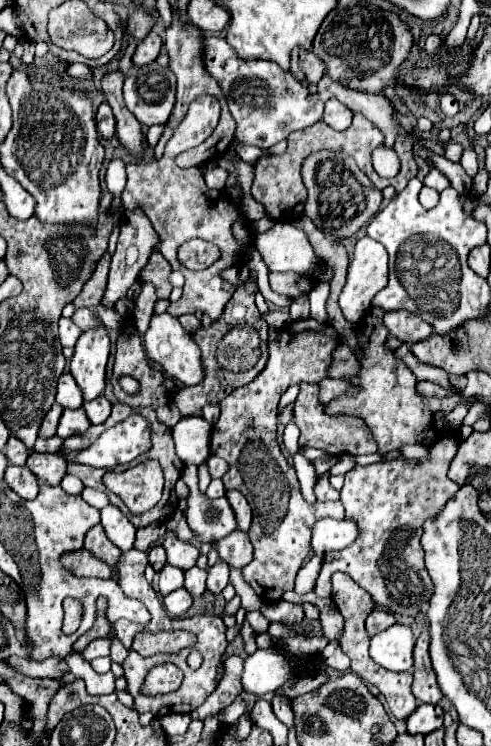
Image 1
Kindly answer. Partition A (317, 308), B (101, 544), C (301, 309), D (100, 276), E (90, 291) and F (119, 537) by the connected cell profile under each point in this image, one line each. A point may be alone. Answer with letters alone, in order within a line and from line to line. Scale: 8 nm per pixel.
A
B
C
D E
F

